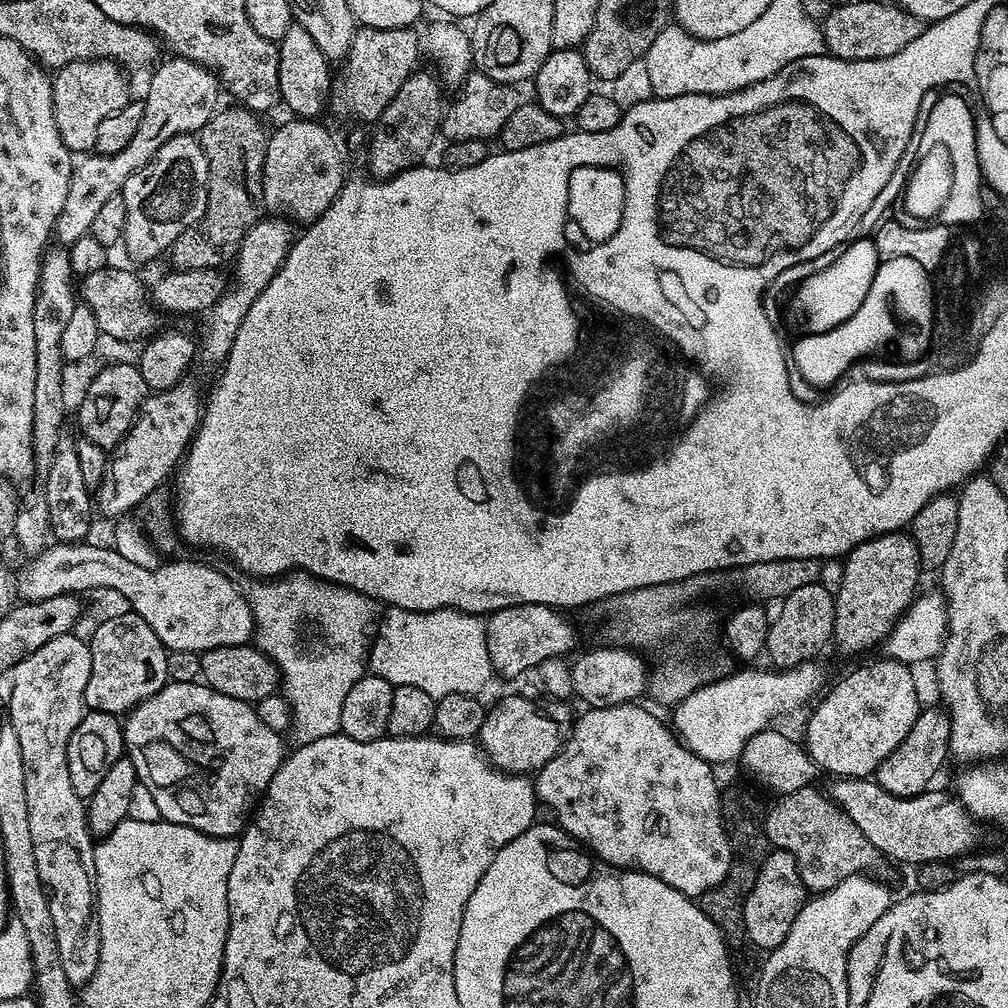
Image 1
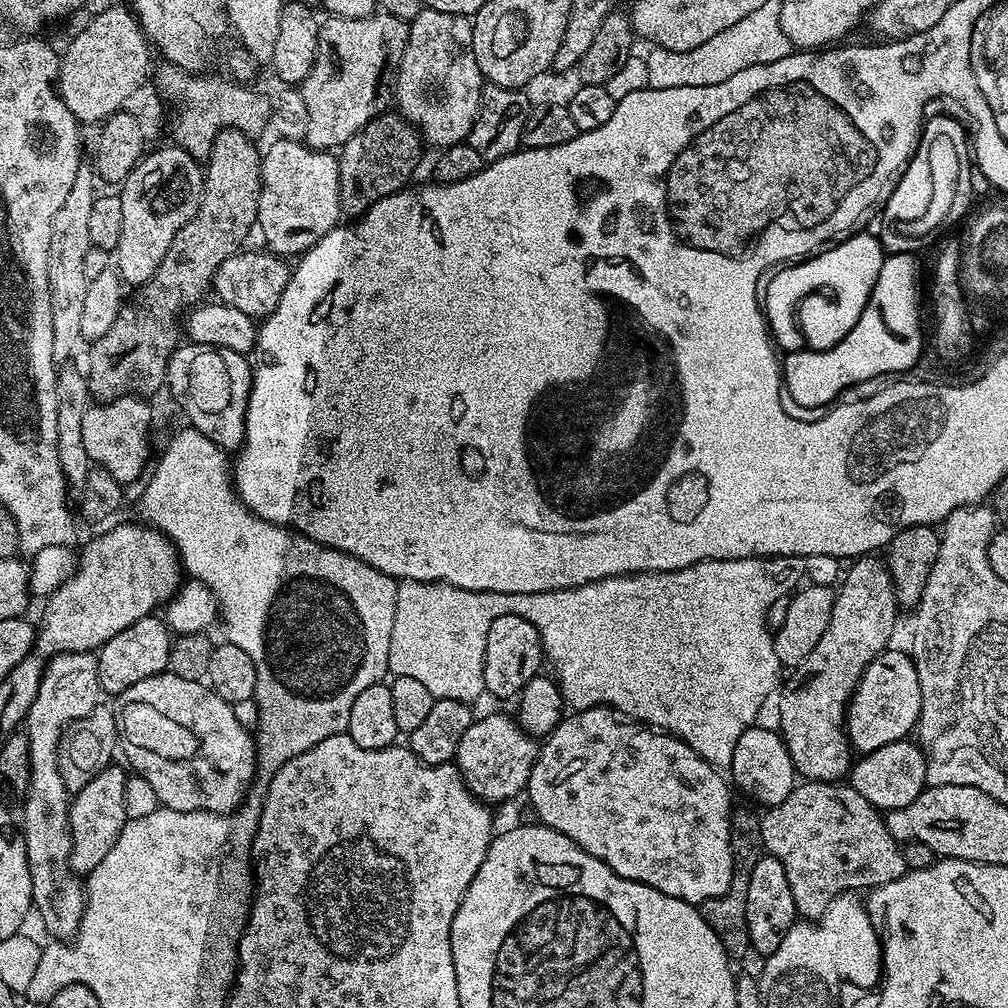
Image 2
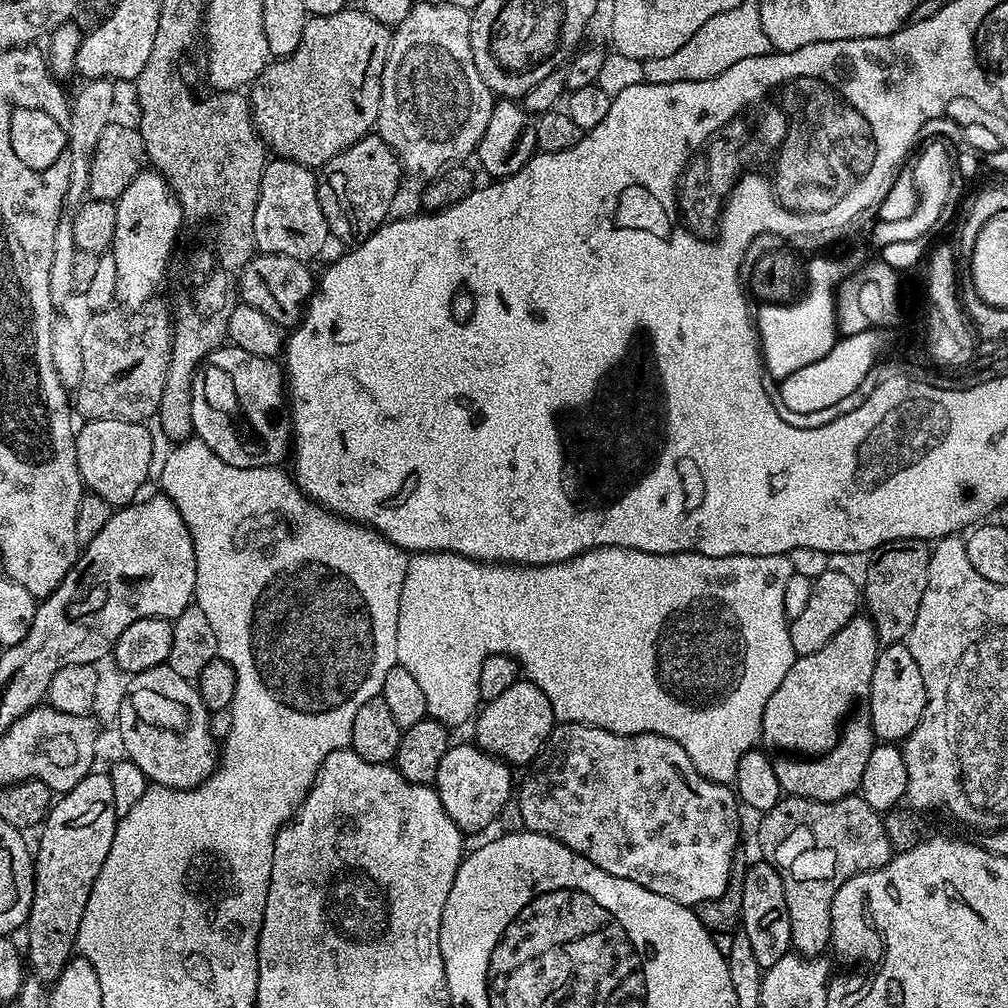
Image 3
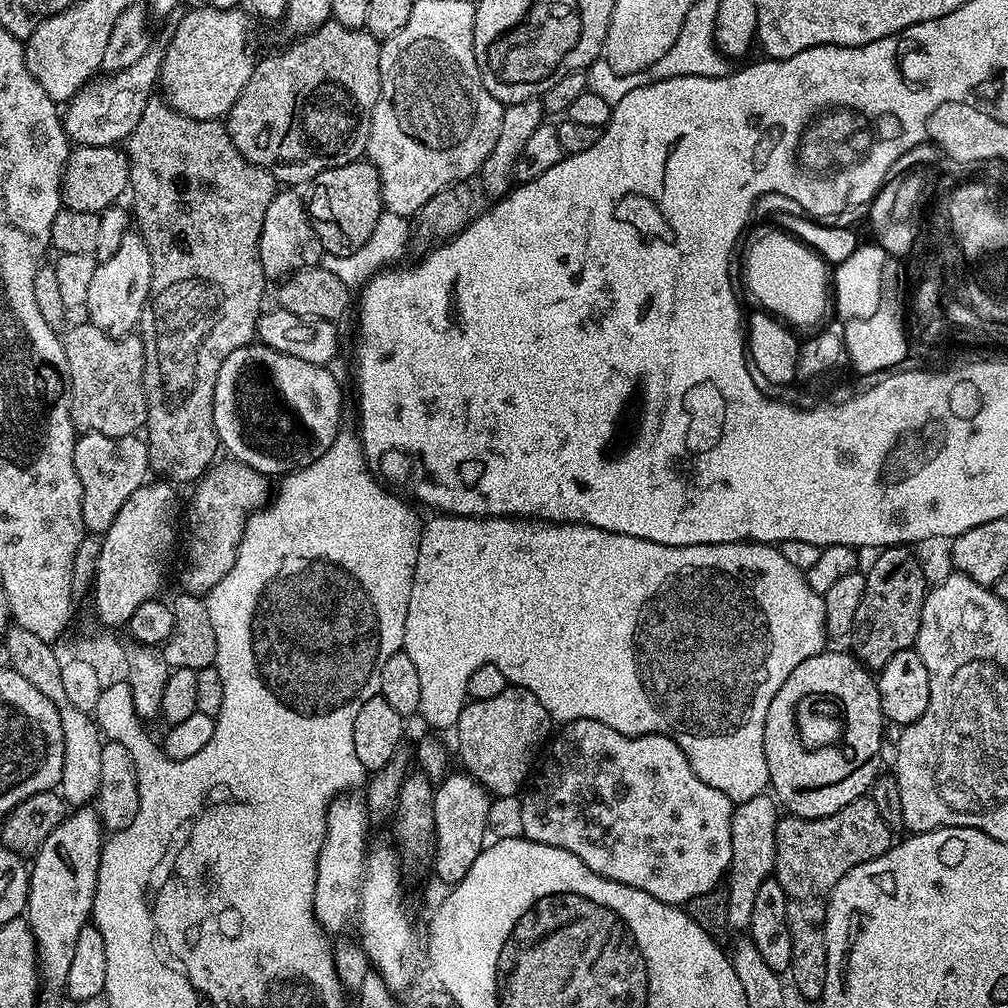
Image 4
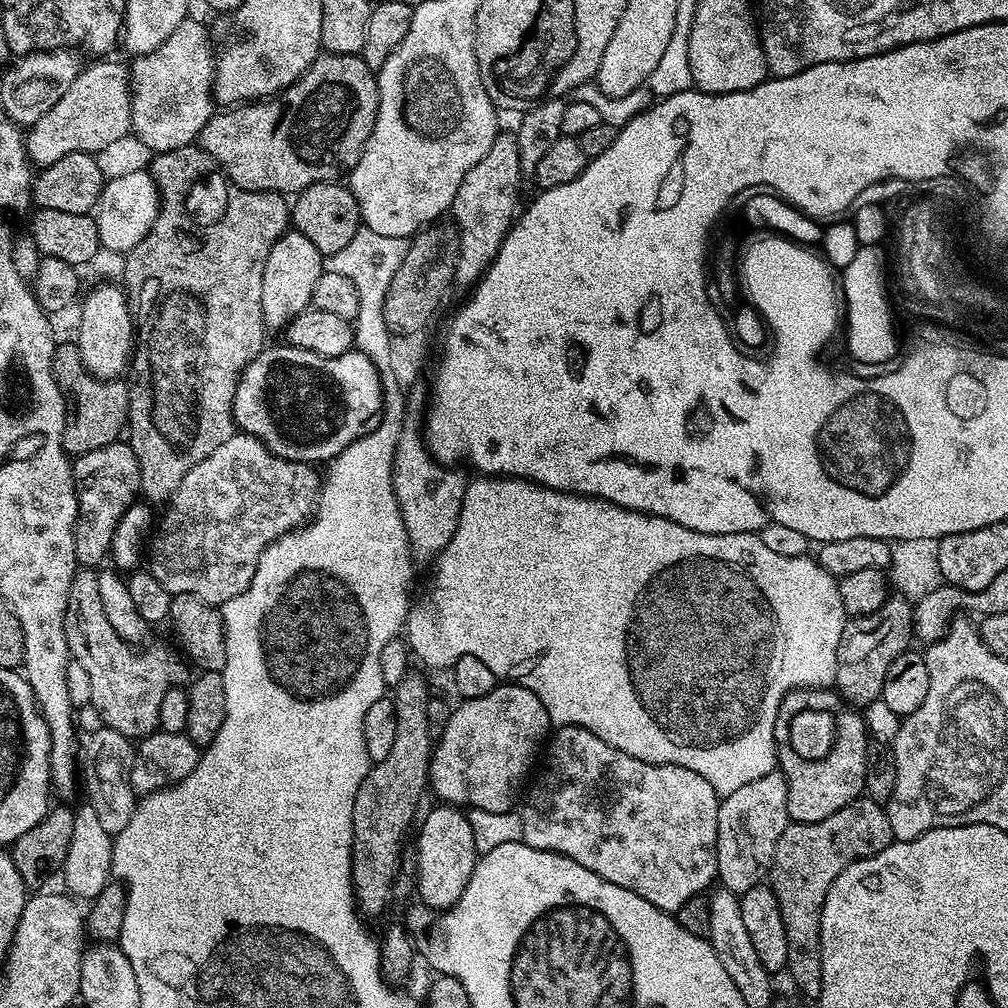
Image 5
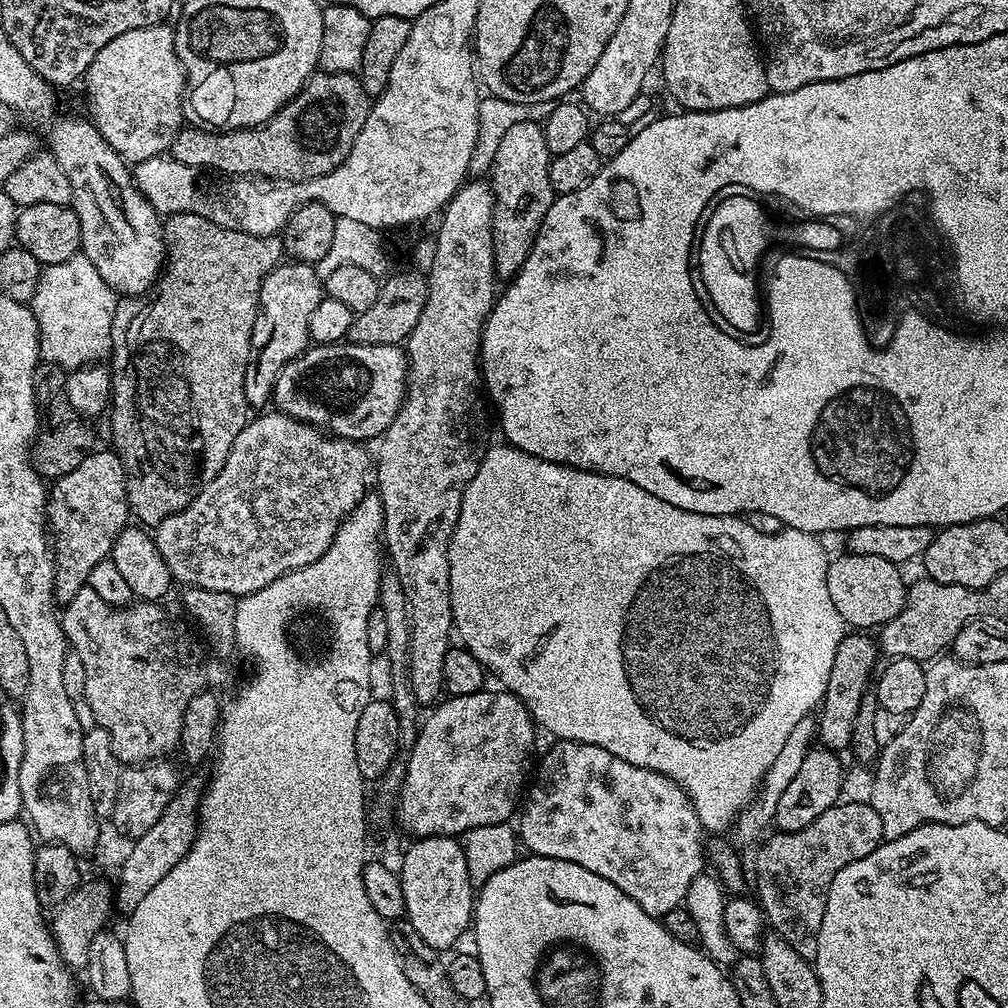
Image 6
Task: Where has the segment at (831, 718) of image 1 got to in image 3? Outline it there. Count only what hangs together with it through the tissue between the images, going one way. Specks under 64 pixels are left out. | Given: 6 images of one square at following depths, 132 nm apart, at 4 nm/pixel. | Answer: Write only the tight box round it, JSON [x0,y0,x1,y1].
[870,643,928,742]

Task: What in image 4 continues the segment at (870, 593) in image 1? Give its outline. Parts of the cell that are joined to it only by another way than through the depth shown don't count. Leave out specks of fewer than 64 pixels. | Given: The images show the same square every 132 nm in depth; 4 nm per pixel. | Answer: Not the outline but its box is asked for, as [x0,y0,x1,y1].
[764,650,886,820]

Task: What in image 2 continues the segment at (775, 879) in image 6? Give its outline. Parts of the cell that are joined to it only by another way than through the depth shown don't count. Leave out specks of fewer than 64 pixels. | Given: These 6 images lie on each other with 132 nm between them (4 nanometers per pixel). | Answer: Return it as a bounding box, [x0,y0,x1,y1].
[760,780,909,922]

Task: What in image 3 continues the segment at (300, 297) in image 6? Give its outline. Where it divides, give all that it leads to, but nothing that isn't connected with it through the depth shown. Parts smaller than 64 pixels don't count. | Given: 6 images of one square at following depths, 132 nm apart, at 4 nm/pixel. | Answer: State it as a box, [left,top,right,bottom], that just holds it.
[254,158,330,262]

